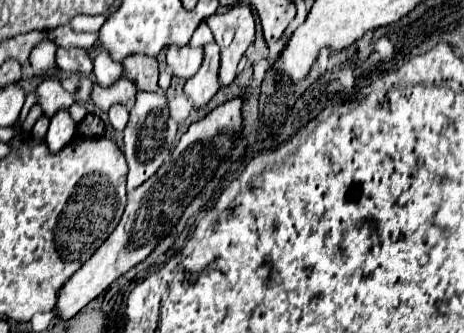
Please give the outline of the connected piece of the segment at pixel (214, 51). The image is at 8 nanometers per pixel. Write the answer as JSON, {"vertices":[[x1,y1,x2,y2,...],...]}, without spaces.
{"vertices":[[209,43,203,47,201,69,185,83,185,95,193,99,195,109,207,105,221,87,217,73,219,73,219,47,215,43]]}

